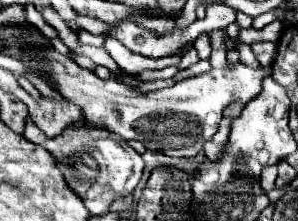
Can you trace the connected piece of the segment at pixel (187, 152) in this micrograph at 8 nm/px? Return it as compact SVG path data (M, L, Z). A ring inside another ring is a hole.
M37 48L39 56L33 56L31 50L17 54L19 60L31 64L31 70L41 72L53 90L57 90L65 100L73 102L83 110L83 116L91 122L101 122L105 130L119 134L125 140L139 140L147 150L163 152L171 158L193 158L203 150L203 144L213 138L217 124L223 118L223 108L241 102L247 104L263 90L263 80L271 76L271 68L259 66L251 68L245 64L227 66L225 70L211 68L209 72L185 78L171 88L163 88L151 94L135 94L129 86L123 86L115 78L101 80L91 70L77 66L69 56L63 56L51 48Z

